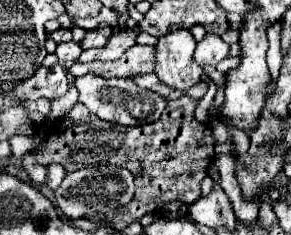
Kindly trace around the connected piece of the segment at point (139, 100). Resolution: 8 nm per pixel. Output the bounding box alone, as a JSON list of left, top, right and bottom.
[74,74,166,126]

